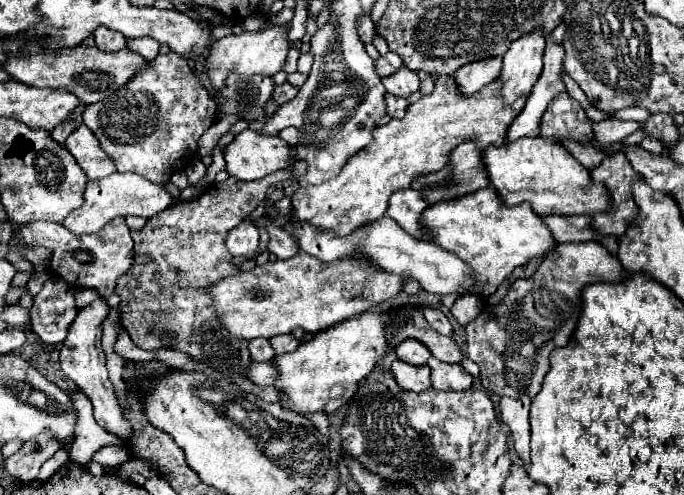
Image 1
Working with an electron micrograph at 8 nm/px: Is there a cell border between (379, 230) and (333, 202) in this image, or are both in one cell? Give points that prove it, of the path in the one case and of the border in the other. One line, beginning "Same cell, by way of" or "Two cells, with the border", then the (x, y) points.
Two cells, with the border (300, 223), (310, 223), (317, 230), (333, 231), (336, 235), (345, 237), (352, 234), (355, 230), (366, 226), (368, 223), (384, 218), (386, 215)

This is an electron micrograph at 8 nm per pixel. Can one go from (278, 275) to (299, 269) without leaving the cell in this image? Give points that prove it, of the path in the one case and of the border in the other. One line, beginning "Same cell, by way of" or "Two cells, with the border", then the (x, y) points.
Same cell, by way of (288, 276)

